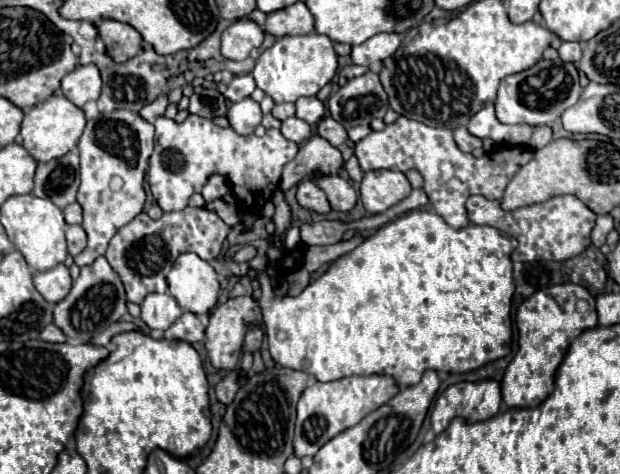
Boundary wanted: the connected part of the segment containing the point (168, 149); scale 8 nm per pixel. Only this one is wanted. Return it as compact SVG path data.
M188 115L182 123L176 123L174 119L168 117L158 117L154 121L156 127L156 145L154 145L154 153L148 161L148 185L152 191L154 201L162 207L162 211L170 213L170 211L180 211L186 207L188 199L192 193L200 193L202 185L206 183L206 179L212 173L220 173L224 175L234 191L234 197L240 205L240 209L250 211L250 203L260 209L276 191L278 183L280 183L280 171L282 167L292 161L298 153L298 145L290 139L286 139L280 129L268 129L264 137L256 137L256 135L238 135L234 133L234 129L222 129L216 123L212 123L210 119L198 117L198 115Z

